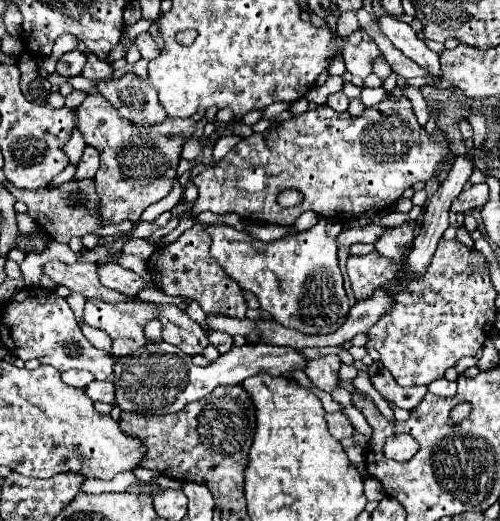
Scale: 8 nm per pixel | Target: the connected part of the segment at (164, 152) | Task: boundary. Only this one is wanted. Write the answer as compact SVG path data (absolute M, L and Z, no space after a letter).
M102 95L86 97L86 101L78 107L78 121L86 145L100 151L100 169L94 175L94 183L100 197L98 211L102 219L110 223L138 223L148 205L164 199L172 191L182 145L192 137L196 121L168 117L148 129L142 129L120 117Z

